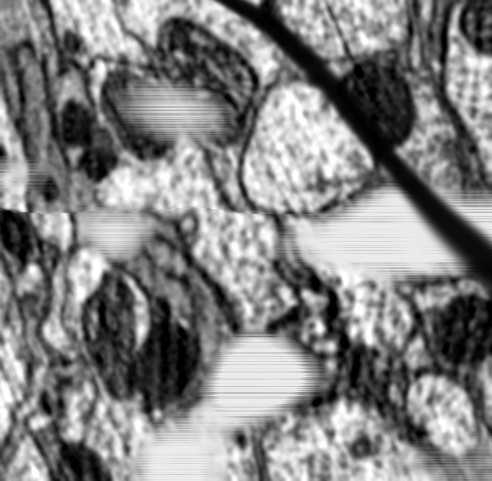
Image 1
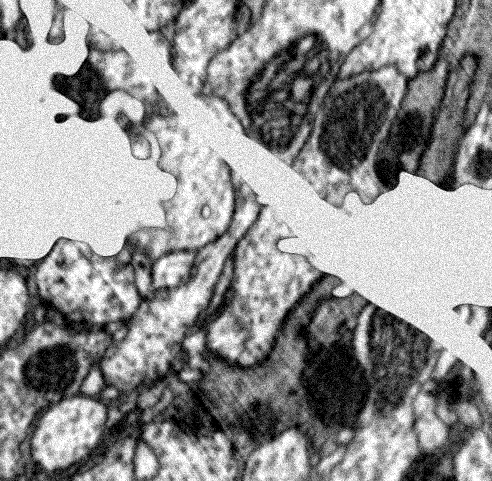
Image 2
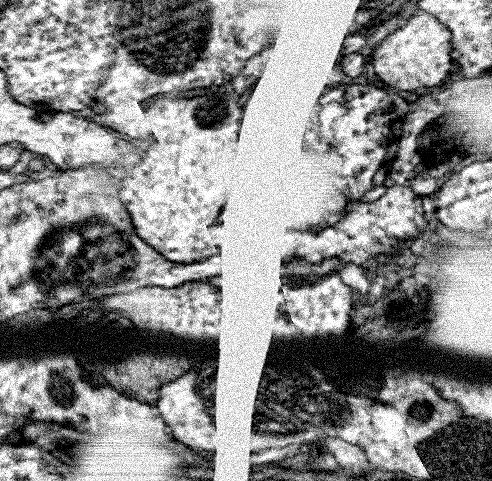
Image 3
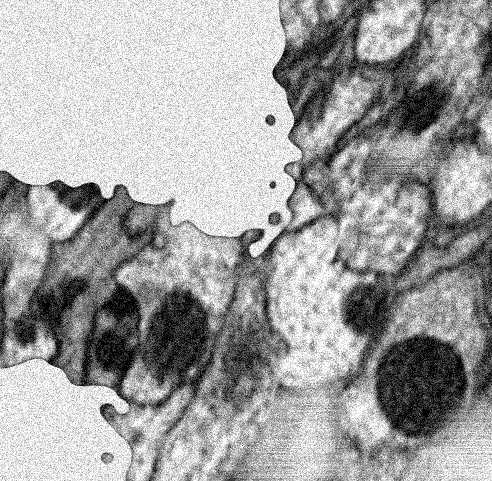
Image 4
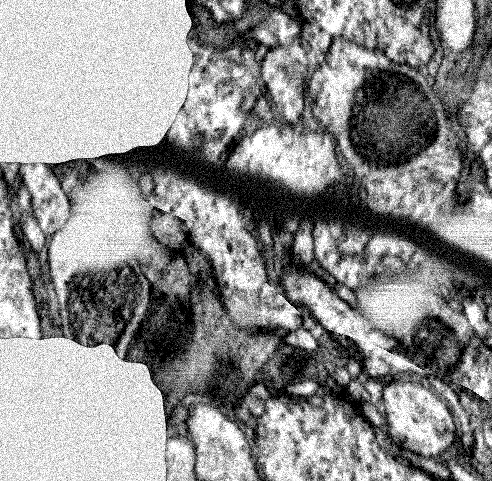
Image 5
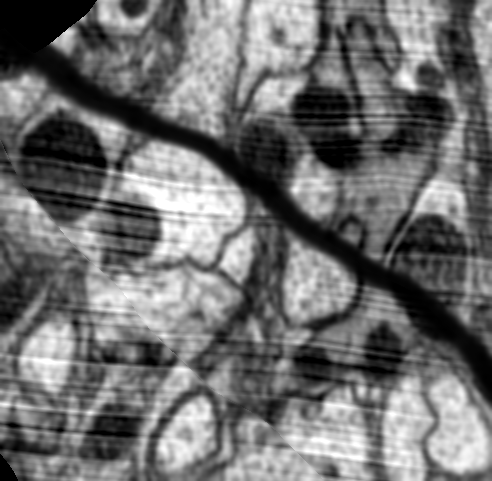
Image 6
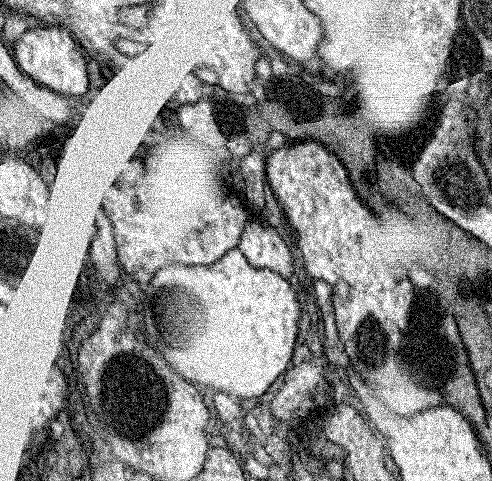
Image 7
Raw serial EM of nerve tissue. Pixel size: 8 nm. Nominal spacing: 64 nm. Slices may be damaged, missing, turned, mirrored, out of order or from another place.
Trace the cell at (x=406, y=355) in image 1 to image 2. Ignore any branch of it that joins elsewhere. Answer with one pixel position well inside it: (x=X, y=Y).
(x=96, y=382)

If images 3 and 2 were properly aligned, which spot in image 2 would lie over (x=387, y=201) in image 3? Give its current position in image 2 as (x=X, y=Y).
(x=119, y=347)

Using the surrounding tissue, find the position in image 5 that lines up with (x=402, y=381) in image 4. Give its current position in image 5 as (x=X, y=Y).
(x=374, y=125)

